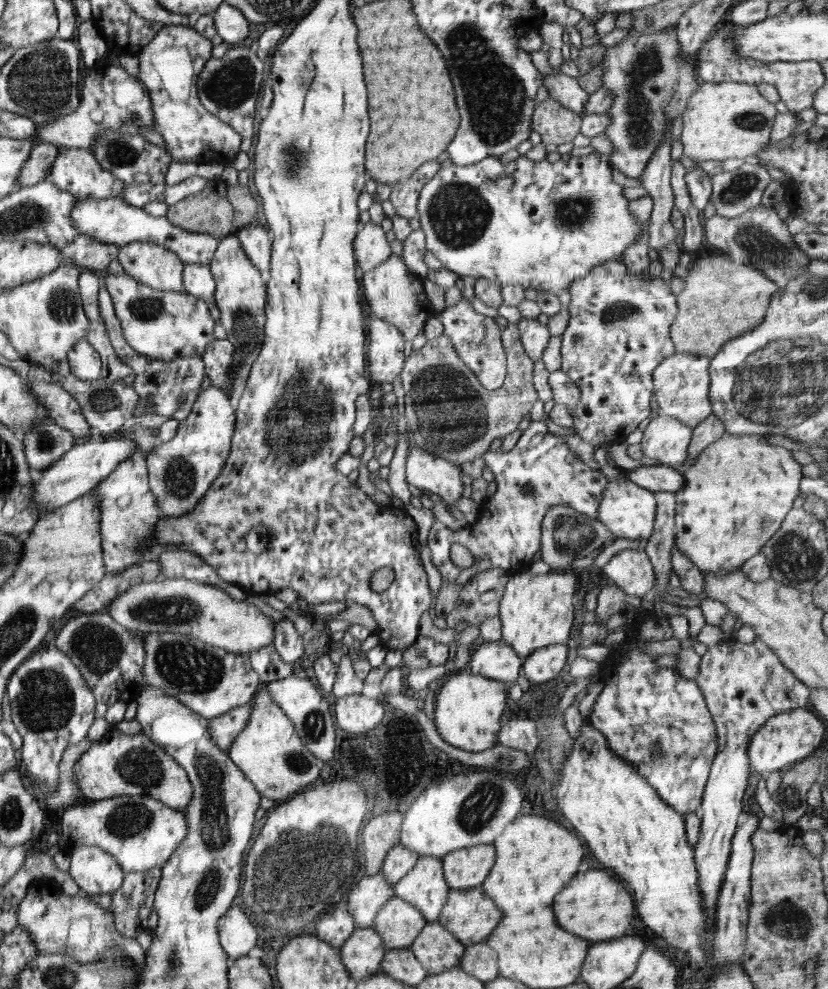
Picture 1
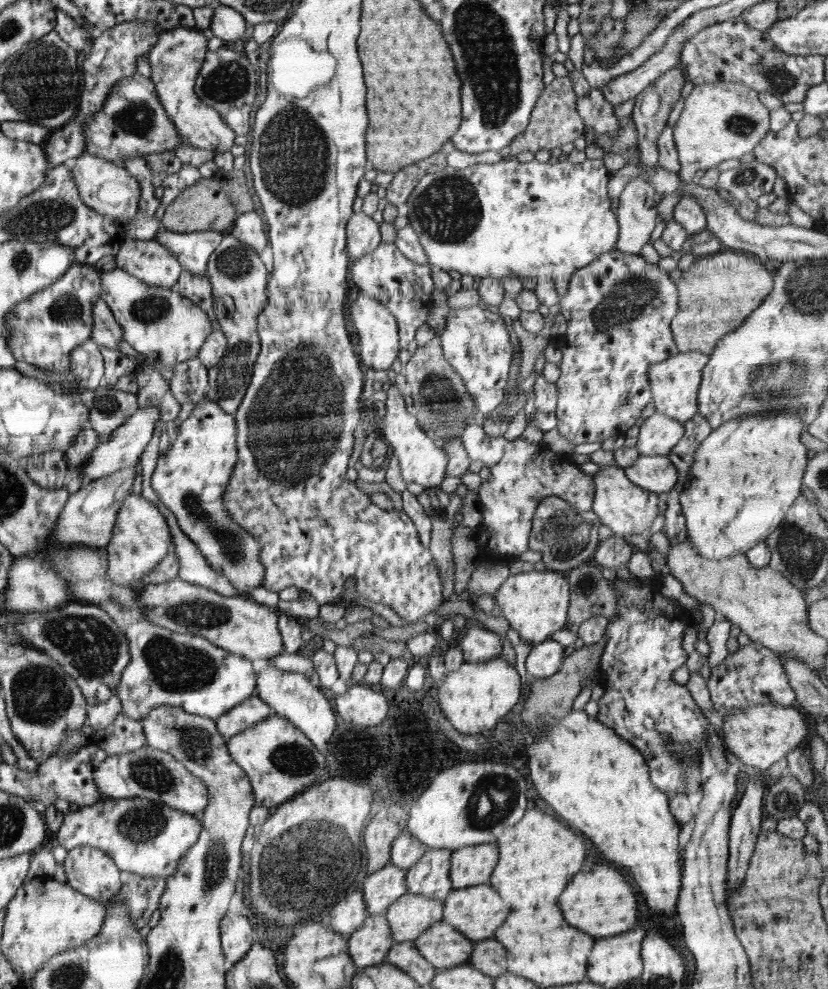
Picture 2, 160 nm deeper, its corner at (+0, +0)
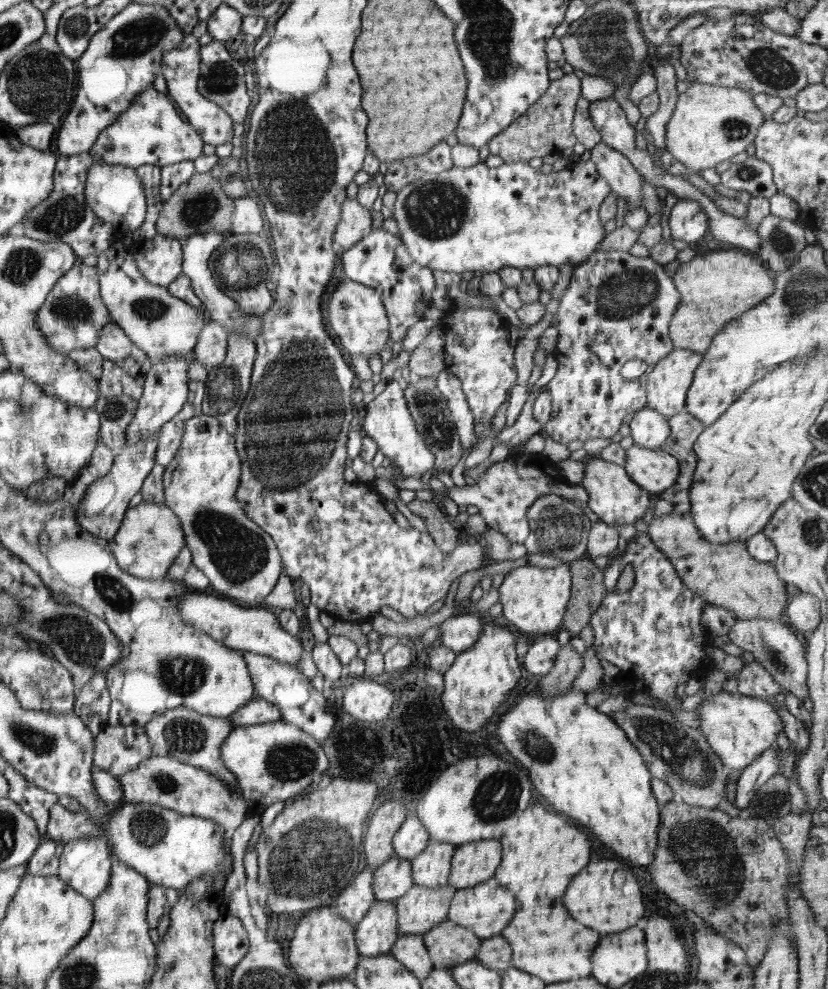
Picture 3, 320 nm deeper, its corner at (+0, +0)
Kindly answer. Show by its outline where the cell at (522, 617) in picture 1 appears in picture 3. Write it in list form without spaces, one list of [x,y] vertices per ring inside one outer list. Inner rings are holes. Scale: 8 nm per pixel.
[[[568,564],[556,566],[556,568],[538,568],[538,566],[525,565],[521,568],[512,570],[510,574],[504,577],[498,592],[500,600],[498,606],[502,609],[501,615],[506,622],[515,631],[522,631],[528,634],[543,634],[545,636],[555,635],[562,630],[563,618],[566,612],[568,602],[571,597],[570,568]]]

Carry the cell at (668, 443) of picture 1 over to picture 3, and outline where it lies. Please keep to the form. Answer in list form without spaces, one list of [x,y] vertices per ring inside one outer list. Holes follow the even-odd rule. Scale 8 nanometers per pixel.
[[[652,407],[637,410],[630,420],[633,442],[649,449],[658,449],[670,436],[668,419]]]

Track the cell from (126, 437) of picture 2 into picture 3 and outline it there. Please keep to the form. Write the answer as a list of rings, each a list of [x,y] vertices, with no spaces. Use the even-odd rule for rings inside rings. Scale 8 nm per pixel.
[[[193,354],[179,359],[170,357],[165,361],[154,364],[145,374],[143,393],[138,400],[140,404],[137,406],[137,413],[134,415],[133,421],[126,429],[128,440],[124,446],[137,443],[140,439],[156,439],[160,428],[181,411],[189,392],[187,372],[190,363],[193,361],[191,357],[194,357]]]

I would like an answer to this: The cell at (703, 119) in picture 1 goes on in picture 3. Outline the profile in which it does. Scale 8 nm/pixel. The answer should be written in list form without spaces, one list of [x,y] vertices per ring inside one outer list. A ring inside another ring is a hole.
[[[691,84],[677,98],[674,114],[666,124],[667,151],[691,170],[715,168],[719,162],[746,151],[766,117],[754,104],[749,91],[735,87]]]

